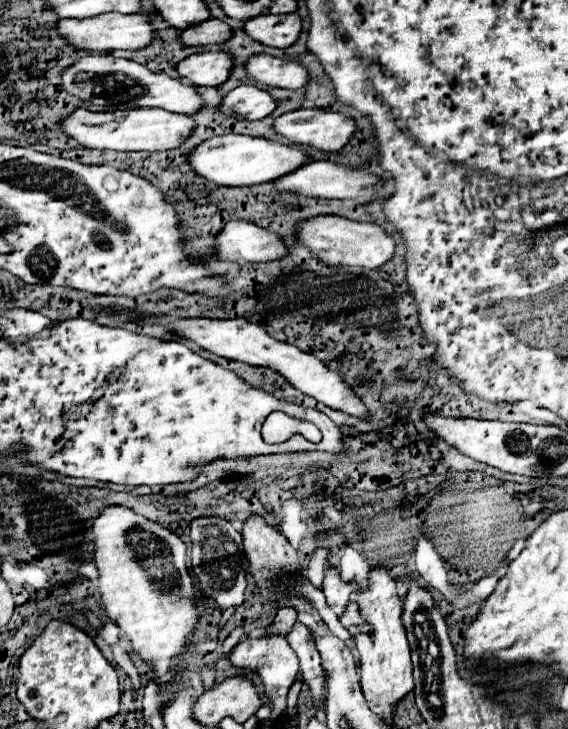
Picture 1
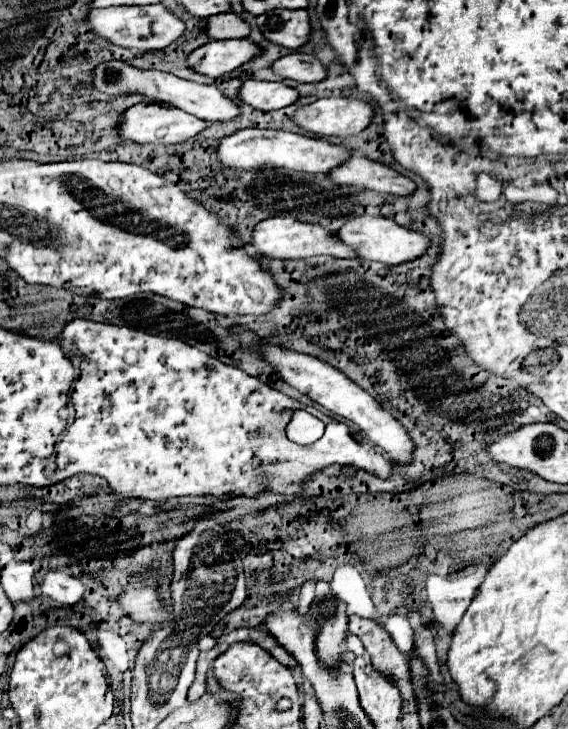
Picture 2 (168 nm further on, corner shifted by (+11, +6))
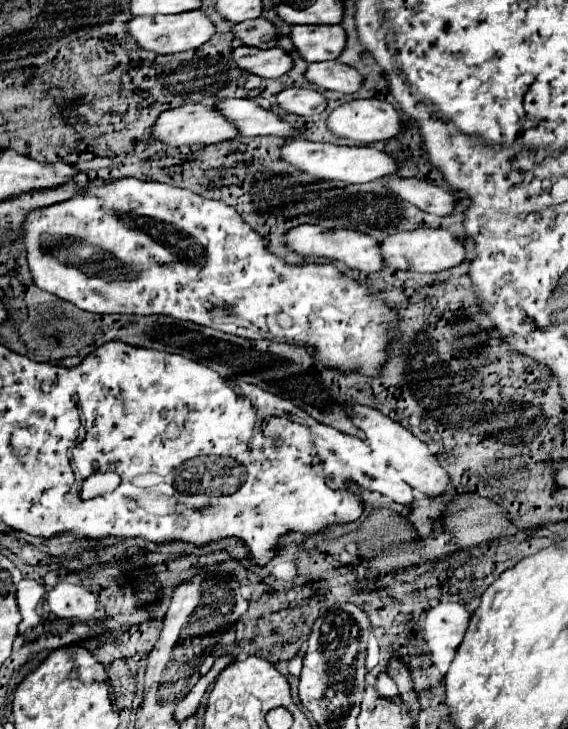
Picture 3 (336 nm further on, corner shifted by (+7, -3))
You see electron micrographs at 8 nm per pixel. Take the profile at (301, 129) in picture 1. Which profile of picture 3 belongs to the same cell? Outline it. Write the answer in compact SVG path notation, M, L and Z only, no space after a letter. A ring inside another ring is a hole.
M378 98L352 100L330 112L326 126L340 138L350 138L360 144L388 140L402 128L400 116L390 102Z

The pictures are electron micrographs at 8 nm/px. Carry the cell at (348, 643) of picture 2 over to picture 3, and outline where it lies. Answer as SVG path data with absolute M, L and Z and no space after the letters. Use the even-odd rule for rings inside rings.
M380 672L378 676L376 676L376 686L378 686L378 692L382 694L382 696L388 696L388 698L396 698L398 694L398 690L396 690L396 684L388 678L388 674L386 672Z

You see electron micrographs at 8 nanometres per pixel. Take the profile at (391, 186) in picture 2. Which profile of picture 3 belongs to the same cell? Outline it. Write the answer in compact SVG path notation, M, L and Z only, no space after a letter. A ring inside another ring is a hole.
M388 174L380 180L384 182L384 186L392 194L396 194L398 198L418 206L420 210L424 210L428 214L446 216L454 208L456 198L448 190L438 188L430 182L424 182L424 180L418 180L418 178L400 178L396 174Z

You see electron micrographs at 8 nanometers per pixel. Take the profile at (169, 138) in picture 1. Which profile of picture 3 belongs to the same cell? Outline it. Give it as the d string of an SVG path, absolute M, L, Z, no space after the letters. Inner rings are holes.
M184 104L180 108L166 110L164 114L158 116L156 124L152 126L152 138L174 148L192 146L192 144L214 144L234 136L236 136L236 128L212 106L202 106L202 104Z

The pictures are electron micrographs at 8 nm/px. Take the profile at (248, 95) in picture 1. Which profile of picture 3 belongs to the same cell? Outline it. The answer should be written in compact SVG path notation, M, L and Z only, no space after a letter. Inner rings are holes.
M288 88L276 94L276 102L282 110L296 116L314 116L326 108L326 98L312 88Z

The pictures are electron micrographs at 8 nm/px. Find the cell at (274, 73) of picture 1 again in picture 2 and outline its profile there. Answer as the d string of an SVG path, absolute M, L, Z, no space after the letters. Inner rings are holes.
M300 51L278 59L272 71L284 79L298 83L318 83L326 79L326 67L314 55L306 55Z

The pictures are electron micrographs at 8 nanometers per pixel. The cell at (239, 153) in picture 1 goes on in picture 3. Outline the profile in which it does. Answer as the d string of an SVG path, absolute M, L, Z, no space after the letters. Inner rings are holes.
M286 140L280 146L280 160L288 162L290 166L296 166L306 174L312 174L314 178L348 182L348 184L372 182L382 178L384 174L394 174L398 168L388 154L372 146L336 146L336 144L320 144L308 140Z

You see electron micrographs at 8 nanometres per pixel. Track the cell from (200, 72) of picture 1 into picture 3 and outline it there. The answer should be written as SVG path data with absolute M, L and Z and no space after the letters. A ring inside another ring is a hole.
M238 46L236 50L232 50L232 62L236 62L240 70L262 78L280 78L292 66L292 58L280 48L260 50L260 48Z

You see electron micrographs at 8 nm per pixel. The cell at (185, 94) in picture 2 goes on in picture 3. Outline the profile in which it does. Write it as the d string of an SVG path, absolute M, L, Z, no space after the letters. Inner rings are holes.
M228 98L214 104L216 110L220 110L230 122L236 122L236 130L240 136L292 136L294 130L290 124L282 122L276 114L270 110L264 110L262 106L254 104L246 98Z

